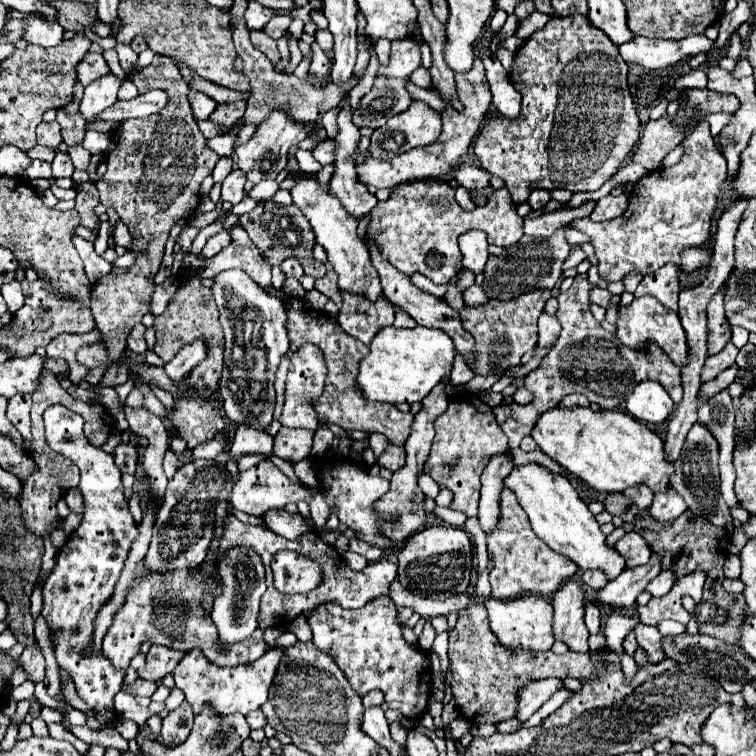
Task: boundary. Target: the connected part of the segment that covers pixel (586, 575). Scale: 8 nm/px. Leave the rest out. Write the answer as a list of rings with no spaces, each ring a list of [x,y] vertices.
[[[590,569],[590,571],[584,571],[582,573],[582,581],[592,587],[592,589],[602,589],[602,585],[608,581],[606,573],[600,571],[600,569]]]

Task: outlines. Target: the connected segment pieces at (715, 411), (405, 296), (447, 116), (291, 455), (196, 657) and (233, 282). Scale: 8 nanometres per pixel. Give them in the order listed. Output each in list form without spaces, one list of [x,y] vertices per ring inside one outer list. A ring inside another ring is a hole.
[[[722,391],[706,401],[706,405],[698,407],[698,423],[704,423],[708,431],[712,431],[714,439],[720,447],[720,493],[728,507],[738,505],[734,491],[734,403],[728,391]]]
[[[370,243],[368,247],[370,247],[370,253],[372,253],[372,263],[374,263],[374,267],[376,267],[378,273],[380,273],[382,289],[384,289],[388,301],[394,303],[394,305],[398,305],[398,307],[404,309],[406,313],[410,313],[410,315],[416,319],[418,325],[424,325],[424,327],[436,327],[436,329],[446,331],[446,333],[452,337],[452,341],[456,343],[456,349],[458,349],[458,353],[464,357],[464,361],[466,361],[466,363],[472,363],[472,347],[474,347],[474,339],[472,339],[472,335],[468,335],[468,331],[464,331],[464,327],[462,327],[462,323],[460,323],[460,315],[458,315],[458,311],[452,309],[444,299],[438,299],[438,297],[434,297],[434,295],[430,295],[430,293],[426,293],[426,291],[414,287],[414,285],[410,283],[410,279],[408,279],[404,273],[396,271],[388,261],[382,259],[382,255],[380,255],[378,249],[376,249],[376,245]]]
[[[476,59],[476,63],[472,65],[472,71],[462,71],[454,79],[456,79],[456,99],[462,103],[462,107],[464,107],[462,111],[456,111],[452,107],[452,103],[448,99],[444,99],[442,93],[434,85],[430,87],[430,91],[436,93],[446,105],[446,109],[440,113],[442,115],[442,133],[436,139],[436,143],[432,143],[428,147],[416,147],[416,149],[406,151],[404,155],[396,155],[396,159],[388,159],[388,161],[366,159],[362,165],[358,165],[358,177],[362,183],[366,183],[368,187],[376,187],[376,189],[394,189],[400,183],[408,183],[408,181],[416,181],[416,179],[434,179],[434,177],[442,177],[442,175],[456,171],[456,167],[462,163],[464,155],[468,153],[472,139],[484,125],[486,111],[492,105],[492,93],[490,93],[490,85],[486,81],[486,69],[480,59]]]
[[[282,427],[274,437],[274,455],[282,459],[302,461],[310,455],[312,431],[308,429],[286,429]]]
[[[270,647],[256,663],[240,667],[216,667],[204,657],[202,651],[188,651],[186,657],[172,671],[172,677],[176,681],[176,687],[184,691],[186,701],[192,705],[194,713],[200,713],[206,701],[214,701],[216,711],[222,715],[230,715],[236,711],[248,715],[268,701],[268,691],[276,675],[276,665],[280,665],[280,659],[284,659],[284,651],[284,647]]]
[[[230,269],[216,275],[212,293],[220,311],[226,345],[224,369],[218,389],[224,411],[236,425],[266,431],[272,423],[276,399],[272,379],[276,377],[282,355],[288,351],[288,311],[284,311],[284,305],[278,297],[264,293],[242,269]]]

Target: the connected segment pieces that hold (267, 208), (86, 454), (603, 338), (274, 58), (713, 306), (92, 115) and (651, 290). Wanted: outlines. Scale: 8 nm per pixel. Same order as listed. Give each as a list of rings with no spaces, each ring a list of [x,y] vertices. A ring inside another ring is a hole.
[[[264,201],[258,207],[254,207],[250,213],[244,213],[240,217],[240,225],[250,235],[250,239],[256,243],[256,247],[260,249],[266,263],[280,265],[284,259],[296,257],[302,263],[306,275],[322,277],[322,271],[318,271],[318,267],[322,269],[322,265],[318,261],[314,261],[314,257],[312,257],[312,247],[316,243],[314,235],[312,235],[312,227],[310,227],[308,219],[304,219],[304,215],[300,215],[300,209],[296,205],[278,205],[274,201]]]
[[[52,405],[44,411],[44,425],[46,425],[46,441],[50,445],[50,449],[56,449],[56,453],[68,457],[70,461],[74,461],[80,469],[80,485],[78,489],[82,491],[84,495],[84,501],[86,501],[86,511],[84,511],[84,519],[82,523],[78,525],[78,529],[68,537],[66,545],[58,551],[58,557],[56,557],[56,567],[54,571],[50,573],[48,581],[44,583],[44,589],[42,589],[42,597],[44,597],[44,607],[42,607],[42,615],[46,617],[48,625],[50,625],[50,633],[54,635],[56,639],[56,659],[58,659],[58,665],[72,677],[74,685],[76,685],[76,691],[80,695],[80,699],[84,699],[96,721],[102,725],[102,727],[110,727],[116,723],[116,711],[114,711],[114,697],[116,693],[120,691],[122,687],[122,679],[124,679],[124,671],[116,671],[108,659],[104,659],[102,655],[100,657],[94,657],[94,659],[88,659],[88,657],[80,657],[80,649],[90,641],[92,637],[92,629],[94,629],[94,617],[96,617],[96,611],[102,603],[106,603],[114,591],[114,585],[120,577],[120,571],[124,567],[124,559],[130,551],[130,543],[136,539],[138,535],[138,529],[134,525],[134,519],[128,511],[128,501],[124,497],[124,487],[122,487],[122,479],[120,479],[120,469],[116,467],[114,459],[110,453],[94,447],[86,435],[84,435],[84,419],[76,413],[72,413],[70,409],[66,409],[64,405]]]
[[[576,275],[572,287],[558,295],[560,307],[558,307],[556,317],[562,325],[562,333],[556,345],[550,349],[550,353],[542,359],[542,363],[524,377],[524,387],[534,395],[534,399],[527,405],[500,404],[492,409],[498,425],[510,439],[508,449],[514,455],[514,465],[538,463],[544,465],[546,469],[550,467],[550,471],[566,473],[560,465],[556,467],[554,461],[543,452],[520,451],[520,441],[522,437],[532,433],[536,419],[544,411],[550,411],[552,407],[556,407],[560,399],[570,393],[586,395],[590,403],[596,403],[602,409],[618,409],[624,405],[624,399],[634,391],[638,383],[652,379],[652,381],[658,381],[668,391],[674,403],[682,401],[682,381],[680,381],[678,367],[674,367],[670,359],[662,355],[660,349],[652,349],[654,353],[644,353],[644,351],[634,351],[630,347],[624,347],[616,339],[616,335],[608,333],[598,321],[594,321],[590,313],[592,287],[594,285],[588,281],[588,275]]]
[[[252,31],[250,33],[250,39],[252,39],[252,45],[256,49],[260,49],[274,65],[280,61],[280,53],[278,53],[278,47],[276,47],[276,41],[270,39],[266,33],[262,31]]]
[[[722,285],[708,303],[708,329],[710,329],[708,355],[718,353],[732,339],[732,327],[724,315],[724,299],[726,299],[726,285]]]
[[[112,73],[90,83],[84,89],[84,99],[80,101],[80,115],[86,121],[96,119],[106,107],[112,107],[118,101],[116,99],[118,89],[120,89],[120,79],[114,77]]]
[[[666,263],[664,267],[660,267],[654,273],[644,275],[644,279],[640,281],[638,289],[636,289],[636,297],[656,297],[664,307],[678,311],[678,295],[682,291],[682,285],[676,277],[676,265],[674,263]]]

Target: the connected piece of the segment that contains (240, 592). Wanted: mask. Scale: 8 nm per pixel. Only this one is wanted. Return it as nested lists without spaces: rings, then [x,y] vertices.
[[[230,547],[228,555],[224,555],[218,563],[216,579],[222,587],[222,595],[214,599],[212,621],[218,629],[218,645],[222,649],[228,649],[234,643],[248,639],[258,627],[260,597],[266,591],[262,559],[260,555],[256,555],[256,551],[252,551],[252,547]]]

